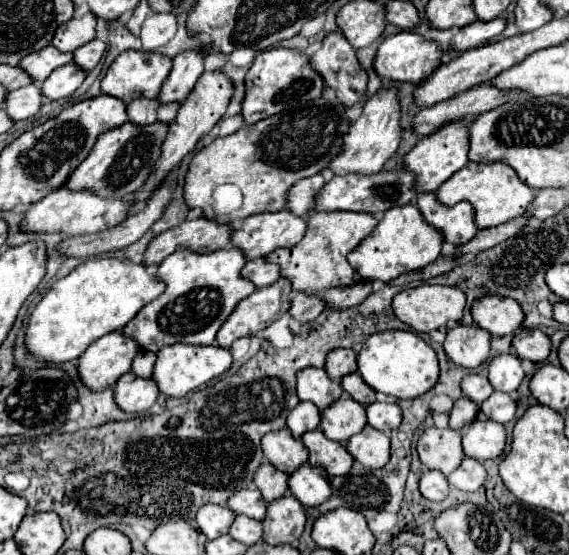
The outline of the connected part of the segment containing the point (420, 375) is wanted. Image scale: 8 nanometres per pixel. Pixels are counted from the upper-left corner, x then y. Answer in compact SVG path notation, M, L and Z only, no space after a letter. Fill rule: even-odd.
M388 330L372 334L364 342L358 354L358 372L364 382L376 392L384 392L396 398L418 398L436 386L440 368L434 348L426 344L418 334Z

